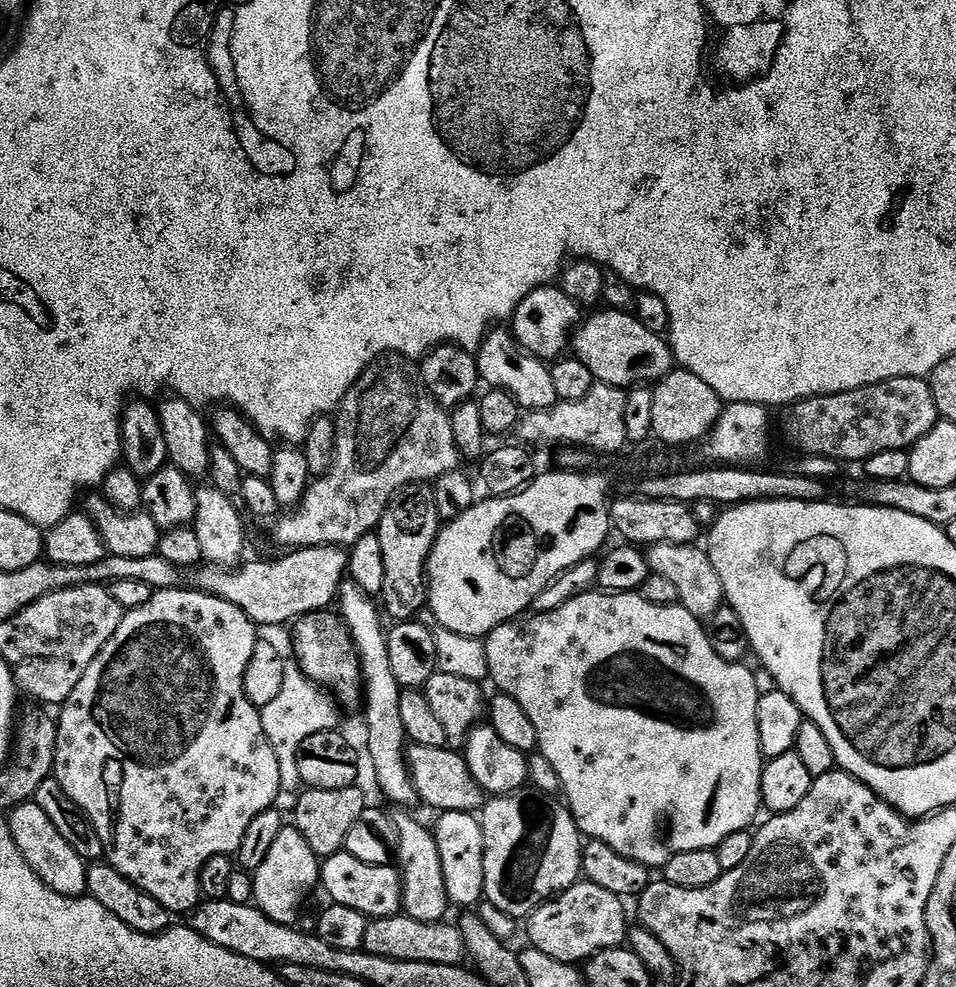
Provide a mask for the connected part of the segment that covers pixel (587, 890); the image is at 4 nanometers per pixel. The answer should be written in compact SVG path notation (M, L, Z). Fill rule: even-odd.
M577 882L532 913L527 921L531 947L550 958L574 965L591 960L599 952L621 947L630 931L624 904L621 897L602 890L602 886Z

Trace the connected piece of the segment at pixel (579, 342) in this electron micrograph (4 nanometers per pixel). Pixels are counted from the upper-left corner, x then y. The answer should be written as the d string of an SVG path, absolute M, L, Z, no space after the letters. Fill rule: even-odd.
M616 306L609 308L612 308L609 312L593 311L593 316L589 320L587 317L577 327L570 341L575 359L588 367L596 381L631 390L637 386L655 385L673 371L672 345L664 336L650 334L650 330L646 330L631 311L619 312Z

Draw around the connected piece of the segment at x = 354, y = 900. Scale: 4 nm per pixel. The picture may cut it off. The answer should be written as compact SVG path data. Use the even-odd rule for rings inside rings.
M345 851L329 856L321 863L320 884L331 903L350 906L350 910L358 910L369 918L397 915L404 903L404 885L392 864L370 866L370 862L361 862Z

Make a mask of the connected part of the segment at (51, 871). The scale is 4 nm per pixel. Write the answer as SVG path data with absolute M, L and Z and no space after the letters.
M35 802L19 804L8 816L8 829L30 870L34 870L34 874L38 874L38 878L42 878L42 882L46 882L50 890L54 890L59 896L73 898L83 897L87 893L89 865L80 857L78 850L74 850L74 846L70 846L70 842L66 842L66 838L58 834L54 822L46 818L46 810L42 810L42 806Z

